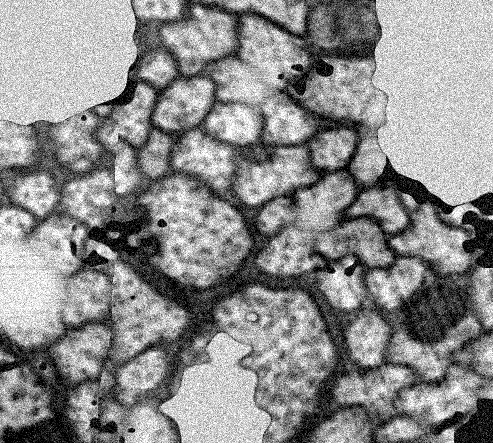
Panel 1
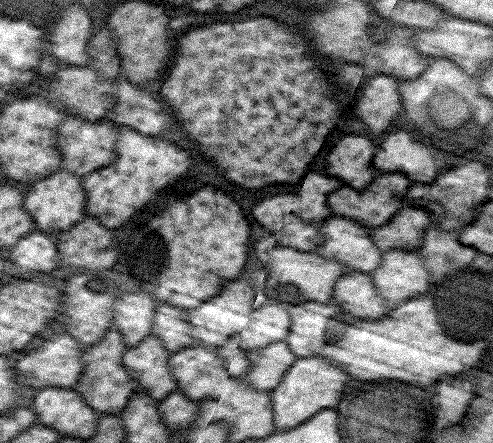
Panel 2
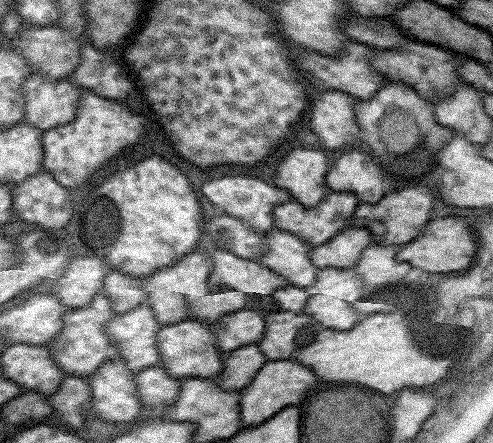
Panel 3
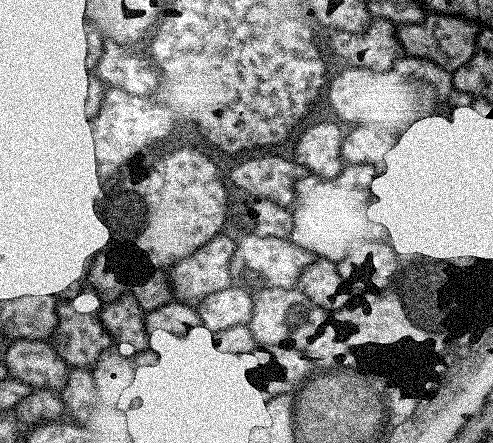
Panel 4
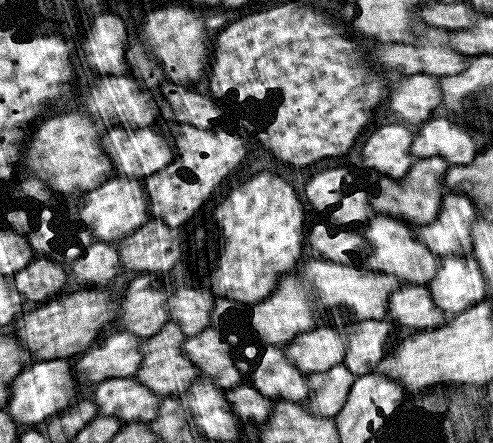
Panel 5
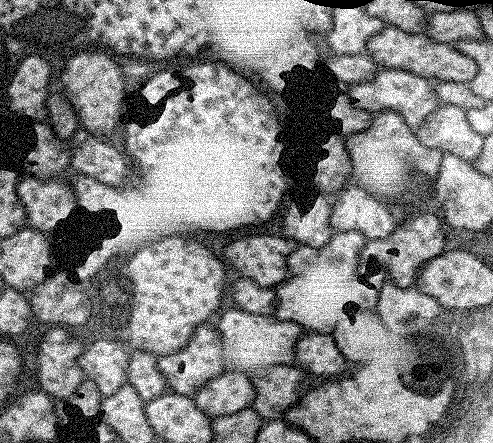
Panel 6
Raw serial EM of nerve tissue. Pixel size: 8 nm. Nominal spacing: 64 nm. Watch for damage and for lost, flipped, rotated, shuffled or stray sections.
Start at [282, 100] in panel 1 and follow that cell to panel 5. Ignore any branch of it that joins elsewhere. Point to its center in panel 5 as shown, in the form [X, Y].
[365, 340]

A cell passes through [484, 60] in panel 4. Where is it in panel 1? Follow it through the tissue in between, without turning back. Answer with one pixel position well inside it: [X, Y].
[489, 355]

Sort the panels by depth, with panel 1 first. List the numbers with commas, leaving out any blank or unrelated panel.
1, 6, 5, 2, 3, 4

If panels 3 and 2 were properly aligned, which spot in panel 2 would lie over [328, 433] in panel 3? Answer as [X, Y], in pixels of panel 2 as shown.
[370, 434]

